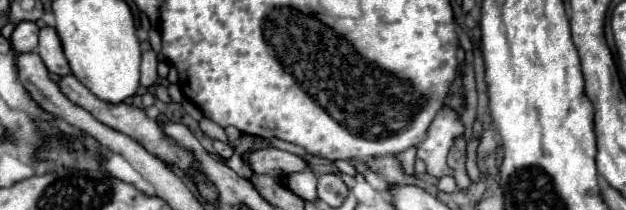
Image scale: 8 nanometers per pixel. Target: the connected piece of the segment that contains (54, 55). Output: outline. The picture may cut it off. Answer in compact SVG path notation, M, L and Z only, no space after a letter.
M44 26L40 30L40 42L38 42L38 50L36 52L40 54L40 58L46 64L50 74L54 74L54 76L70 74L68 60L64 60L60 38L56 36L56 30L52 26Z

